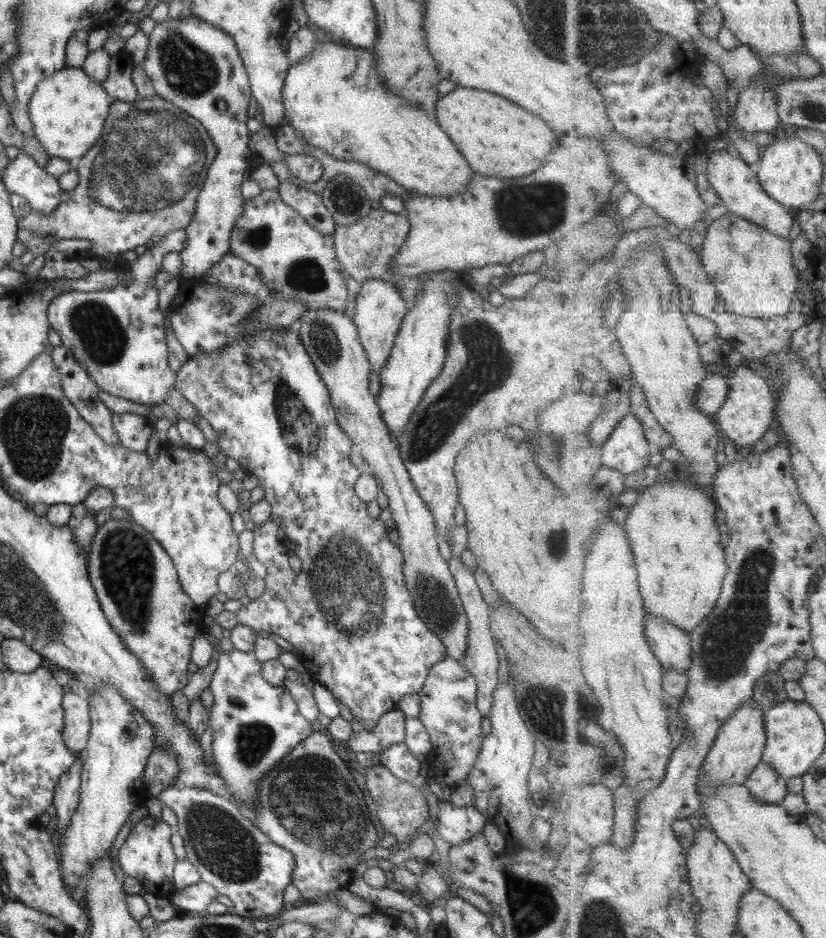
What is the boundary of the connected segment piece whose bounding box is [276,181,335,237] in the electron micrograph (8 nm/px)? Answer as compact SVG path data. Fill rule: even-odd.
M279 182L276 191L280 199L300 214L308 225L311 225L322 235L331 237L334 233L334 220L329 211L323 206L318 194L307 189L299 188L291 182Z

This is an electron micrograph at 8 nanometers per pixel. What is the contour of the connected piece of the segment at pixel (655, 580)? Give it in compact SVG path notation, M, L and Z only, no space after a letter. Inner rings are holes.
M682 476L676 481L651 483L649 486L644 487L639 491L640 495L637 497L635 504L628 509L627 518L623 524L625 525L624 529L627 530L633 554L635 554L636 557L636 567L639 575L641 594L645 601L644 605L649 613L664 618L672 625L678 626L687 632L691 632L705 617L708 617L709 614L713 612L713 609L716 608L722 593L724 580L727 577L728 563L726 552L723 550L721 542L719 542L719 540L721 540L721 532L719 532L719 528L717 528L717 524L715 524L715 514L717 514L718 506L715 506L714 496L707 496L707 498L705 498L706 492L703 492L703 488L699 488L697 484L688 482L686 477Z

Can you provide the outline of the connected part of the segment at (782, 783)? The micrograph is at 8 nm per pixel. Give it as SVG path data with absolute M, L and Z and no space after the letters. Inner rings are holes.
M763 761L745 784L752 791L753 797L763 803L780 805L789 794L788 780Z

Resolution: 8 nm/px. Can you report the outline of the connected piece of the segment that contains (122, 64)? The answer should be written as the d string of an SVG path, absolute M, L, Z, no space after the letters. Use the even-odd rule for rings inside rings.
M124 50L110 55L108 71L101 87L111 100L128 103L137 99L131 82L132 64L132 58Z

